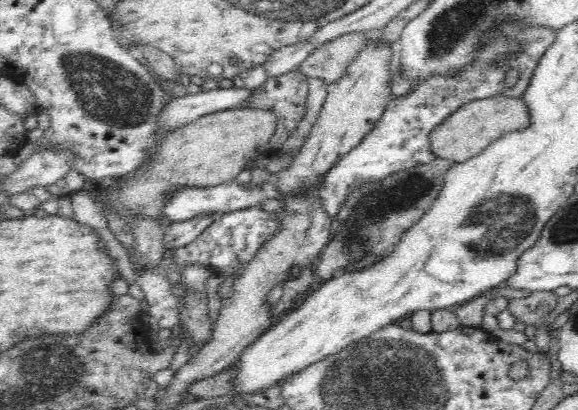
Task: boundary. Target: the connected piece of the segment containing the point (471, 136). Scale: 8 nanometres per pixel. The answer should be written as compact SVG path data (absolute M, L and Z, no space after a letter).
M499 95L475 100L457 108L453 115L449 115L429 133L431 152L439 158L447 158L456 163L465 162L503 135L525 130L529 123L529 111L521 99Z

